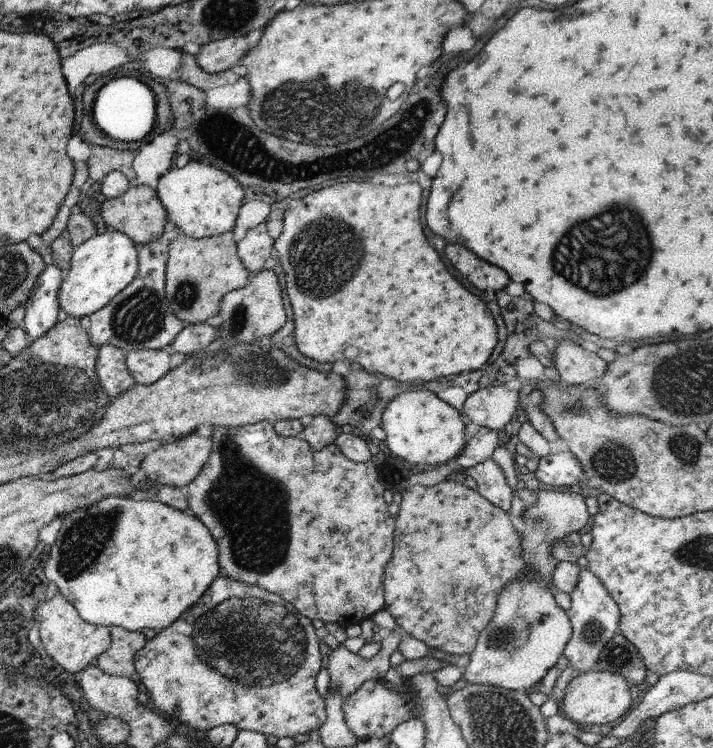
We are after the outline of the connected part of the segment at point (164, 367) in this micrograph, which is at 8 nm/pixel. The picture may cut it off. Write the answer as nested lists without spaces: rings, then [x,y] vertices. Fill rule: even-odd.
[[[131,350],[125,352],[129,376],[139,386],[149,386],[169,372],[169,354],[165,350]]]

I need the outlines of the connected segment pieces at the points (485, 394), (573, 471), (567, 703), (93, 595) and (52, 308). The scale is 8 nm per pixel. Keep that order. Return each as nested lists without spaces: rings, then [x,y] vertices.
[[[505,386],[481,388],[473,394],[467,394],[461,416],[467,420],[469,426],[499,432],[505,430],[505,426],[511,422],[517,406],[517,392],[507,390]]]
[[[563,452],[563,454],[543,456],[531,474],[539,484],[559,490],[561,486],[563,488],[577,486],[581,478],[581,468],[571,454]]]
[[[597,670],[583,672],[569,682],[567,694],[563,698],[563,712],[571,722],[577,722],[581,726],[583,724],[603,726],[603,724],[621,720],[631,712],[631,706],[633,706],[629,688],[631,688],[631,682],[619,676],[617,672],[597,672]]]
[[[105,496],[103,500],[95,502],[93,506],[77,508],[71,514],[61,516],[61,528],[57,532],[57,538],[55,538],[49,554],[51,556],[47,558],[45,568],[43,568],[45,580],[49,580],[57,586],[57,592],[63,594],[75,606],[77,614],[85,622],[95,624],[95,626],[105,626],[105,628],[125,628],[129,632],[141,632],[143,628],[149,628],[149,630],[155,630],[155,632],[165,630],[167,626],[171,626],[179,618],[181,612],[185,612],[189,606],[193,606],[207,592],[207,588],[213,584],[213,580],[219,578],[219,572],[221,572],[217,544],[211,538],[211,534],[207,532],[207,528],[195,516],[189,516],[185,512],[169,508],[169,506],[165,506],[157,500],[143,500],[143,498],[137,498],[137,496],[121,496],[121,498],[119,496]]]
[[[53,264],[45,266],[45,270],[37,274],[35,286],[31,288],[25,302],[25,316],[23,316],[25,336],[37,340],[57,324],[57,312],[59,312],[57,290],[61,282],[63,272]]]

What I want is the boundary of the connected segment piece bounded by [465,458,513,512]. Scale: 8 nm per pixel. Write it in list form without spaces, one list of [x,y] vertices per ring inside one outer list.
[[[485,458],[483,462],[477,462],[471,468],[467,468],[465,474],[475,482],[477,494],[481,498],[485,498],[495,508],[509,512],[509,502],[511,502],[513,490],[507,486],[505,474],[495,460]]]

